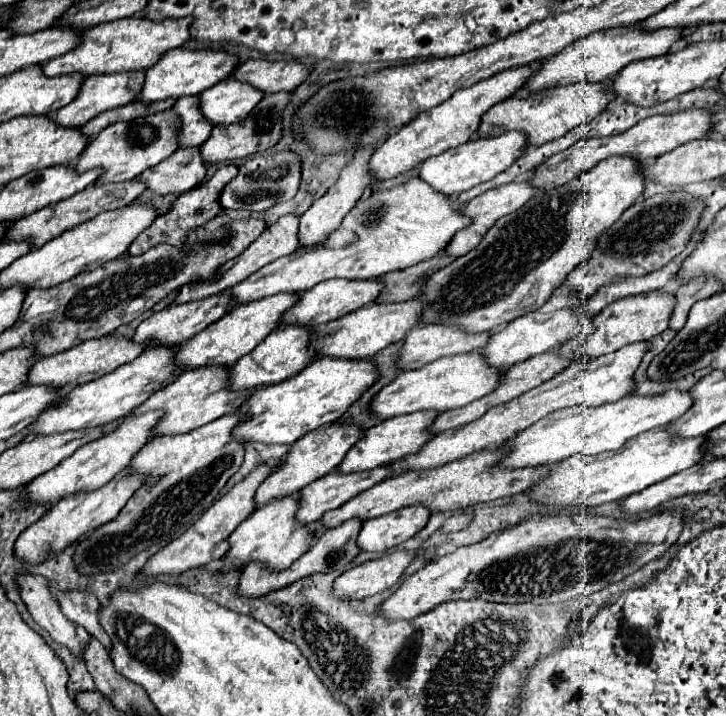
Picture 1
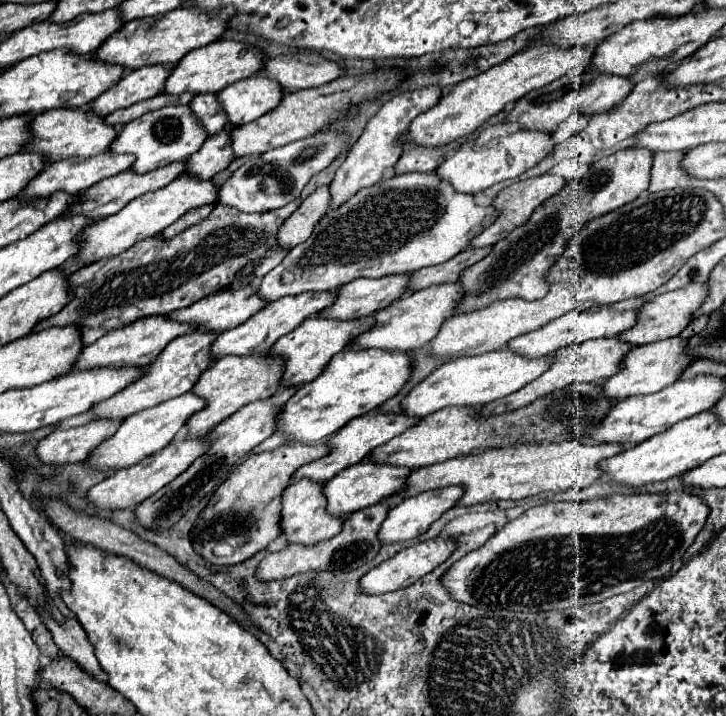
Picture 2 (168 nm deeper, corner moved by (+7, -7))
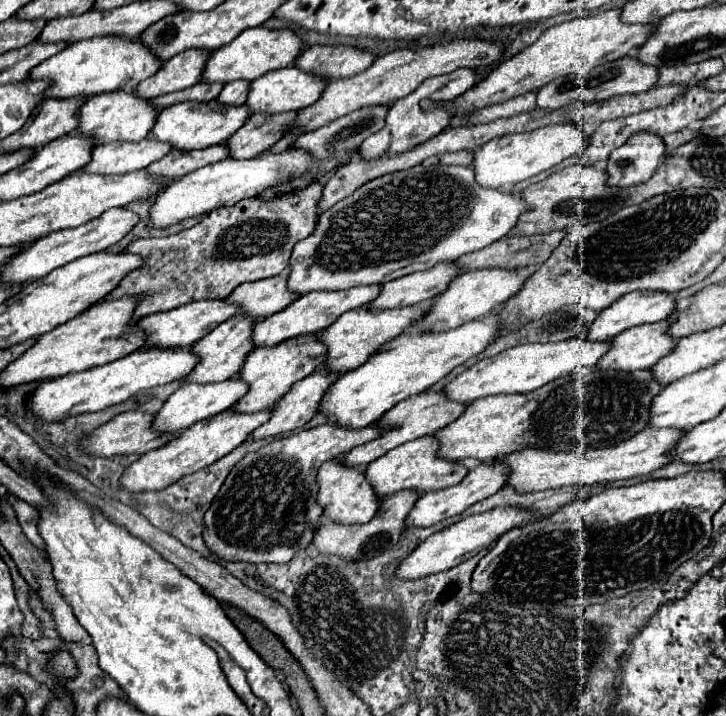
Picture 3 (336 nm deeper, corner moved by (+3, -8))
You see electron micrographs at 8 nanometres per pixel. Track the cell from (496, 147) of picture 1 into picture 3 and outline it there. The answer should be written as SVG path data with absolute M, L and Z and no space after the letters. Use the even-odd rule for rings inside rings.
M568 122L568 124L554 124L544 126L532 132L512 134L512 136L500 136L484 144L474 152L474 170L476 170L476 182L486 188L502 188L504 184L516 184L526 178L532 178L562 160L574 156L588 144L588 134L582 130L580 124Z

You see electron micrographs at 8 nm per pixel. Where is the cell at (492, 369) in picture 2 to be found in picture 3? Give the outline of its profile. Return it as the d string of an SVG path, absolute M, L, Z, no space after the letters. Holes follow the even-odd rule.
M570 338L564 342L546 342L546 344L520 344L474 364L470 370L462 372L456 380L452 380L444 388L444 392L448 394L448 398L462 404L470 404L478 398L492 394L526 394L542 388L544 384L564 374L578 372L580 368L594 368L596 362L610 348L612 348L610 340L592 342L588 338Z

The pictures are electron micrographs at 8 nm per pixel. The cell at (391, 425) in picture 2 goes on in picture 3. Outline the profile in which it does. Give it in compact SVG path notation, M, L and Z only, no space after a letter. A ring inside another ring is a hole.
M428 390L428 392L422 392L422 394L418 394L418 396L412 396L412 398L404 400L404 402L400 402L400 404L396 404L392 410L388 410L388 412L378 420L378 424L380 424L382 428L386 428L386 426L396 426L396 428L384 432L380 438L376 438L376 440L372 440L372 442L366 442L366 444L360 446L360 448L350 450L350 452L342 458L342 462L344 462L346 466L364 468L368 462L374 462L376 458L384 456L388 450L392 450L392 448L396 448L396 446L400 446L400 444L404 444L404 442L410 442L410 440L416 440L416 438L422 438L422 436L426 436L426 434L434 434L434 432L442 430L442 426L452 424L452 420L456 420L460 414L464 414L464 410L466 410L466 404L460 404L460 402L456 402L456 400L446 398L446 394L444 394L442 390L440 390L440 392L430 392L430 390Z

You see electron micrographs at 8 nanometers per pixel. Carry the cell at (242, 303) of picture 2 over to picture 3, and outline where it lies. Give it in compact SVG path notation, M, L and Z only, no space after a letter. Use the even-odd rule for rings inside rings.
M284 270L278 276L242 284L228 298L230 302L238 302L242 306L242 312L254 318L268 318L284 310L300 296L300 294L292 294L286 282L288 282L288 272Z

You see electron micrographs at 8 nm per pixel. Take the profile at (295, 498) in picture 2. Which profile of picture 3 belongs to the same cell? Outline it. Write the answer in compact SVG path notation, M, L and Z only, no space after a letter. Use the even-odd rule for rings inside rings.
M340 458L328 460L320 466L318 470L318 504L324 506L324 518L330 518L334 522L344 522L344 524L362 524L374 518L376 510L380 508L380 498L372 494L372 486L368 486L364 472L358 468L348 468L342 464Z

